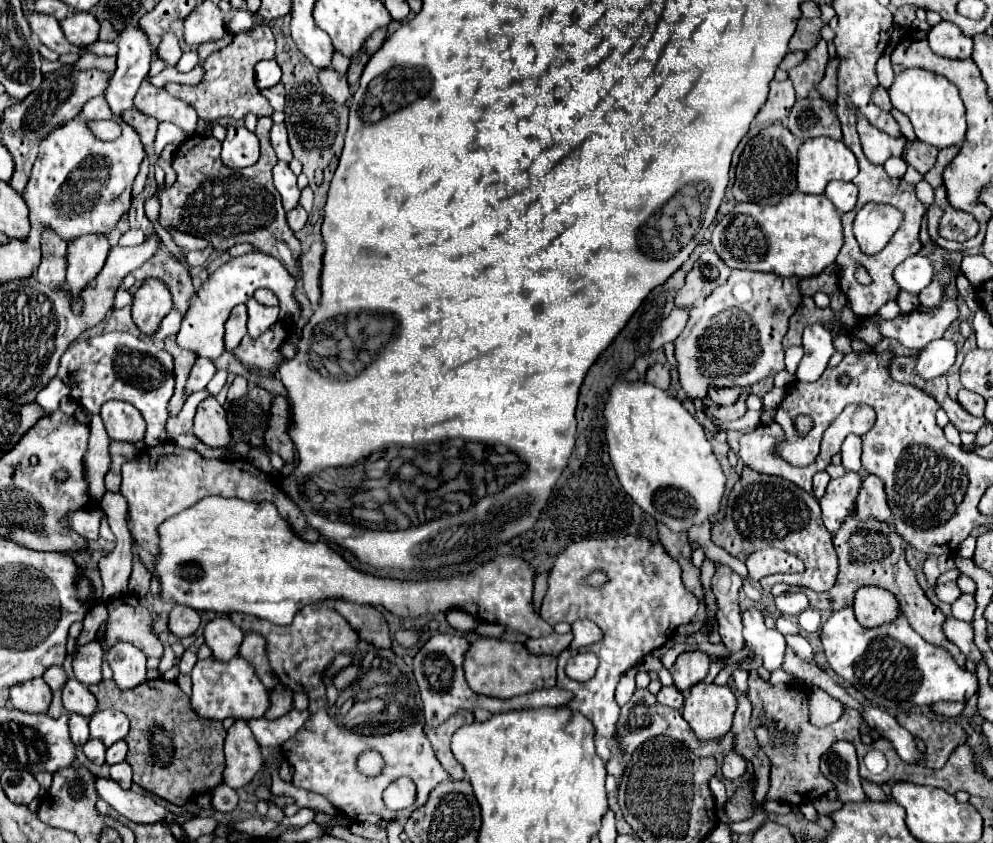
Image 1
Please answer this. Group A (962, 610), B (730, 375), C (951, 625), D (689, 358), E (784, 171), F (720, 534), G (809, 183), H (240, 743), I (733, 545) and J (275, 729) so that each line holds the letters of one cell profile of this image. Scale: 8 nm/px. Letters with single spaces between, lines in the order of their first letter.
A
B D
C
E
F I
G
H
J

